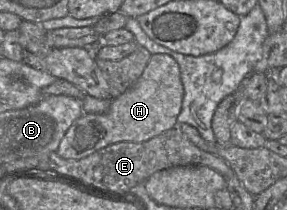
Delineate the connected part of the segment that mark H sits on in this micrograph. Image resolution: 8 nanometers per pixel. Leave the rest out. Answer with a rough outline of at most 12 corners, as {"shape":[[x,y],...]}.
{"shape":[[152,54],[101,114],[82,114],[56,153],[80,160],[175,128],[179,65]]}

